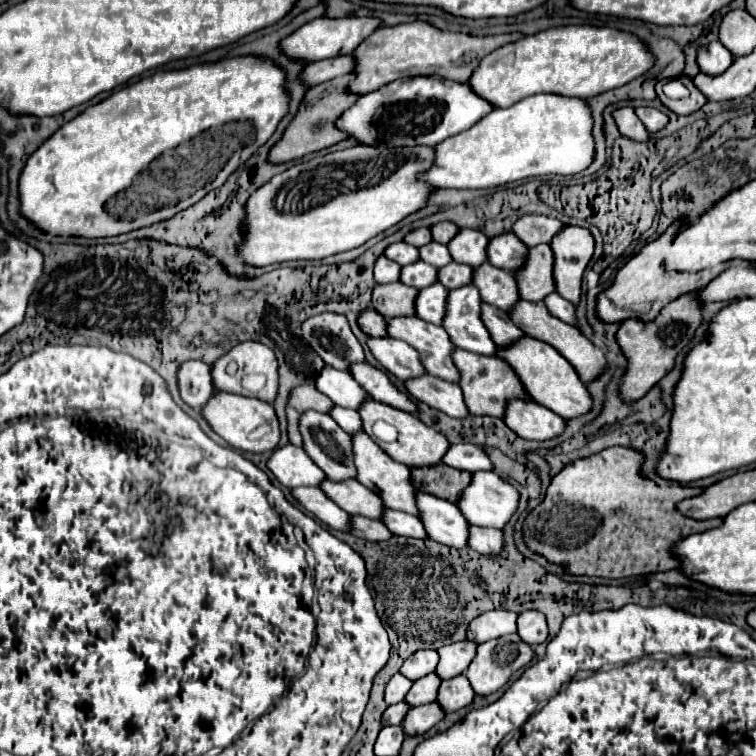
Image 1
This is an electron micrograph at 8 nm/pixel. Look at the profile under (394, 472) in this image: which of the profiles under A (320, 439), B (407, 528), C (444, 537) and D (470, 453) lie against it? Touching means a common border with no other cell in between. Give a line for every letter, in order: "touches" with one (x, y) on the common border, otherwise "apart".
A: touches (354, 457)
B: touches (403, 512)
C: touches (417, 504)
D: apart

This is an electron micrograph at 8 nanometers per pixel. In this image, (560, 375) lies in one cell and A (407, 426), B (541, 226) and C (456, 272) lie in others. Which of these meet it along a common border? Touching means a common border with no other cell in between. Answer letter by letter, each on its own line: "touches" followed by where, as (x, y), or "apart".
A: apart
B: apart
C: apart

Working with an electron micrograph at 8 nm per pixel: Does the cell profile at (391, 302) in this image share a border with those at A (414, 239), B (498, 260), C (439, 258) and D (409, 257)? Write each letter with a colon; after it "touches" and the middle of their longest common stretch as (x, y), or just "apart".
A: apart
B: apart
C: apart
D: apart

